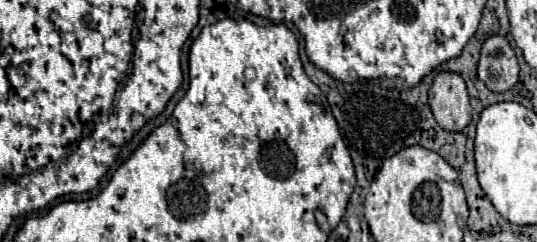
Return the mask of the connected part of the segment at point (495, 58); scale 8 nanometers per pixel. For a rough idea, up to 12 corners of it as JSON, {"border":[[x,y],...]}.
{"border":[[491,35],[479,55],[479,79],[491,91],[517,83],[509,41]]}

